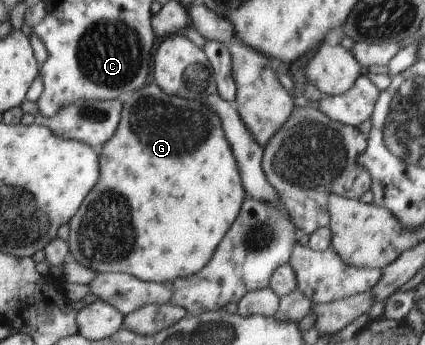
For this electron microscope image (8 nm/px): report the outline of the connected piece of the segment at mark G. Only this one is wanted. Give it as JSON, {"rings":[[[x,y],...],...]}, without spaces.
{"rings":[[[156,83],[144,85],[123,103],[117,131],[104,143],[99,155],[98,183],[85,197],[77,215],[69,219],[69,258],[97,274],[119,272],[146,282],[163,283],[192,276],[211,261],[246,198],[219,115],[199,101],[169,97]]]}

